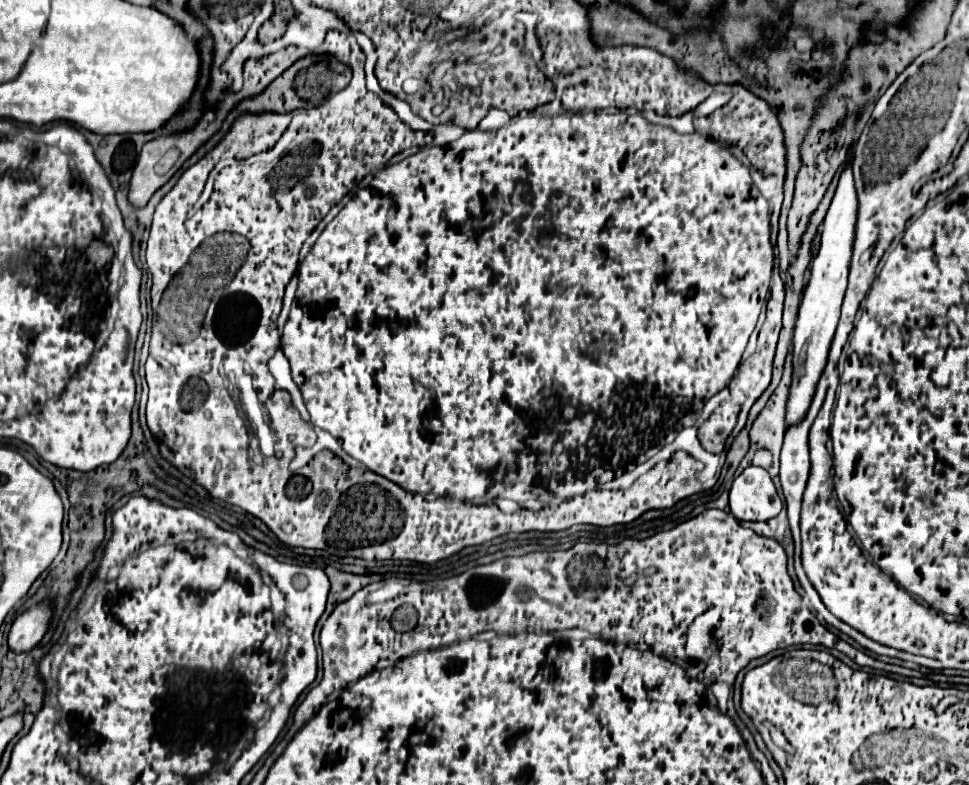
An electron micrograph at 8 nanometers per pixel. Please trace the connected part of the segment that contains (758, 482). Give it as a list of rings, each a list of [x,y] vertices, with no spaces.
[[[748,466],[732,482],[730,512],[738,520],[770,520],[782,510],[774,482],[764,468]]]

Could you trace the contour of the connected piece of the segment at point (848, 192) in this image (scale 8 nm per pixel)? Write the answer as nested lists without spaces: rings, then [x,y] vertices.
[[[848,158],[848,162],[844,164],[844,170],[840,172],[838,188],[828,208],[828,214],[822,222],[822,248],[814,258],[812,276],[804,290],[804,298],[802,298],[796,328],[794,328],[794,374],[792,374],[792,388],[790,388],[788,412],[786,412],[786,426],[792,426],[806,416],[806,410],[814,396],[816,382],[826,366],[830,342],[834,338],[834,332],[840,320],[840,306],[848,284],[856,220],[858,220],[858,194],[854,192],[852,160]]]

